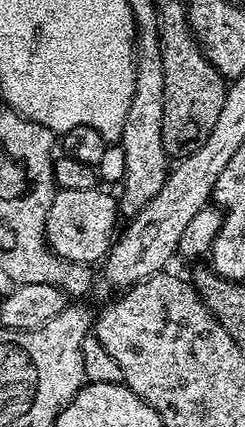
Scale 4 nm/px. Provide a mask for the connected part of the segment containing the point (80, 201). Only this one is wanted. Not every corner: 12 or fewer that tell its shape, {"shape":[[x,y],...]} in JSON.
{"shape":[[57,190],[46,217],[58,257],[96,265],[117,234],[118,199]]}

